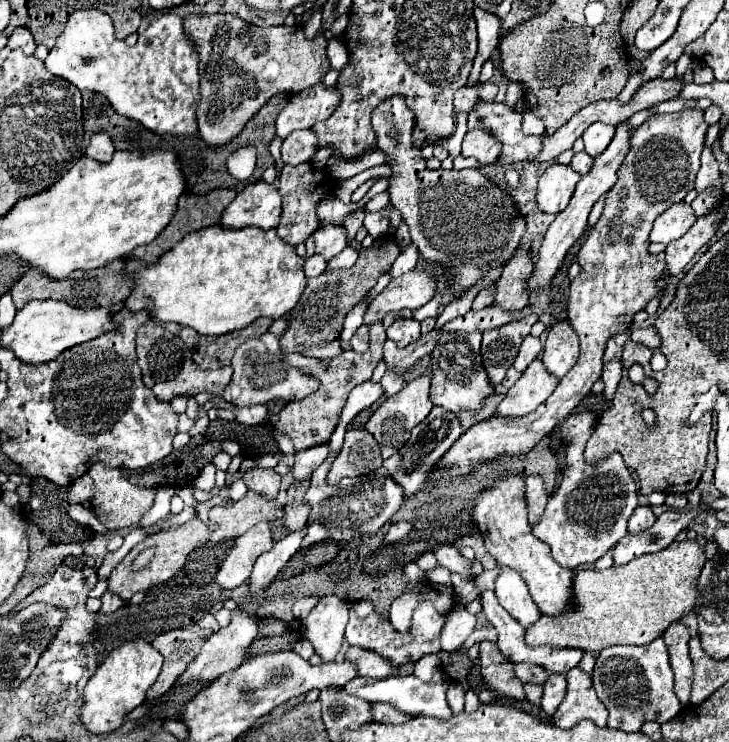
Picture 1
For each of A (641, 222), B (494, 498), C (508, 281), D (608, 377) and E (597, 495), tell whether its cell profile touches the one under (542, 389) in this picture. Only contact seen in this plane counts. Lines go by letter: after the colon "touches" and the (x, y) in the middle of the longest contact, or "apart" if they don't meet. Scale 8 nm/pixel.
A: touches (532, 410)
B: apart
C: apart
D: apart
E: apart

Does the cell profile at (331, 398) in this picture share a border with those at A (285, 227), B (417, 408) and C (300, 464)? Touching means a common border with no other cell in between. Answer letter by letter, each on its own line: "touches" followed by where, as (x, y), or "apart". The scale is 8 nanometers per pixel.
A: apart
B: apart
C: touches (313, 446)

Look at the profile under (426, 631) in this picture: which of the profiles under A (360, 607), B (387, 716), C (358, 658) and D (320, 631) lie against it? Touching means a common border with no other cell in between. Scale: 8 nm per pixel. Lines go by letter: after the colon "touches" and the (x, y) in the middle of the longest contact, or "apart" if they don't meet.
A: touches (362, 617)
B: apart
C: touches (377, 652)
D: touches (346, 626)

